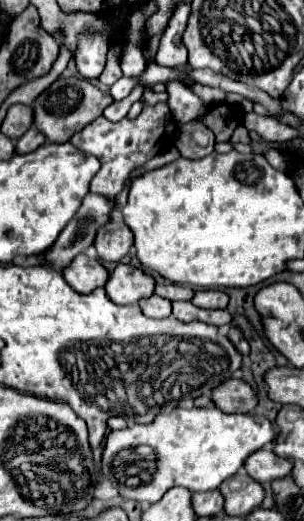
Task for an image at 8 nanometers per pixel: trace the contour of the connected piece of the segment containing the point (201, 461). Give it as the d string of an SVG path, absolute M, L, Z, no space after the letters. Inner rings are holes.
M193 399L180 404L175 411L169 415L157 415L153 423L149 425L129 425L127 429L121 431L111 431L107 435L105 451L103 451L103 463L101 463L101 473L105 479L113 483L113 487L119 491L119 495L133 499L133 501L147 501L147 503L157 503L171 487L187 487L189 491L215 491L225 479L233 477L245 463L245 459L263 449L265 445L273 443L277 439L277 431L271 425L267 417L261 415L227 415L217 407L205 407L199 409L194 406ZM139 445L149 445L153 453L133 453L135 447Z

